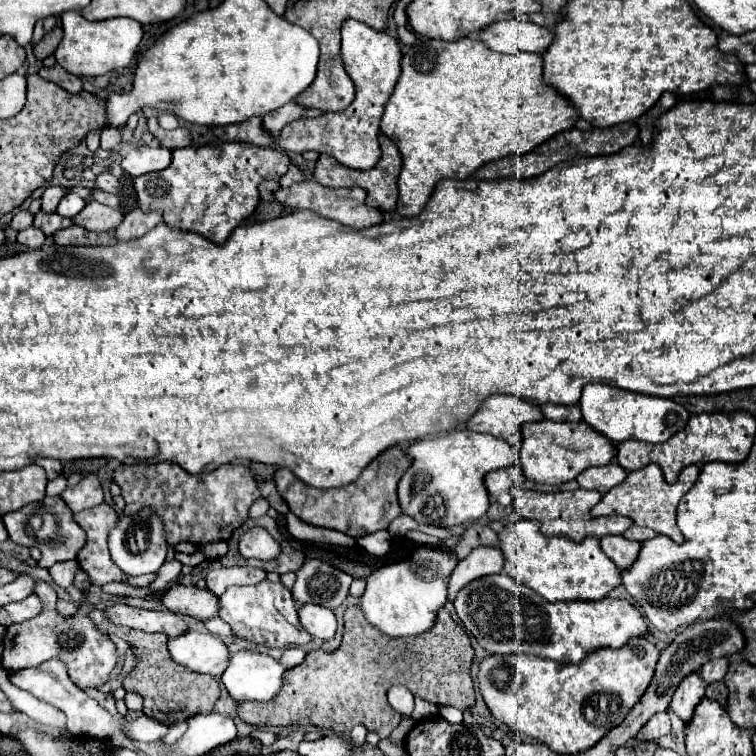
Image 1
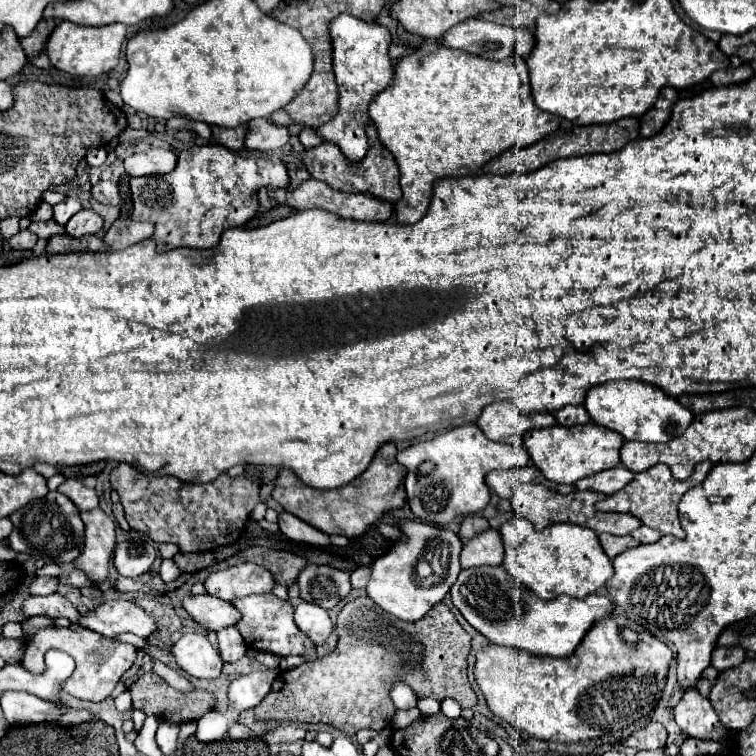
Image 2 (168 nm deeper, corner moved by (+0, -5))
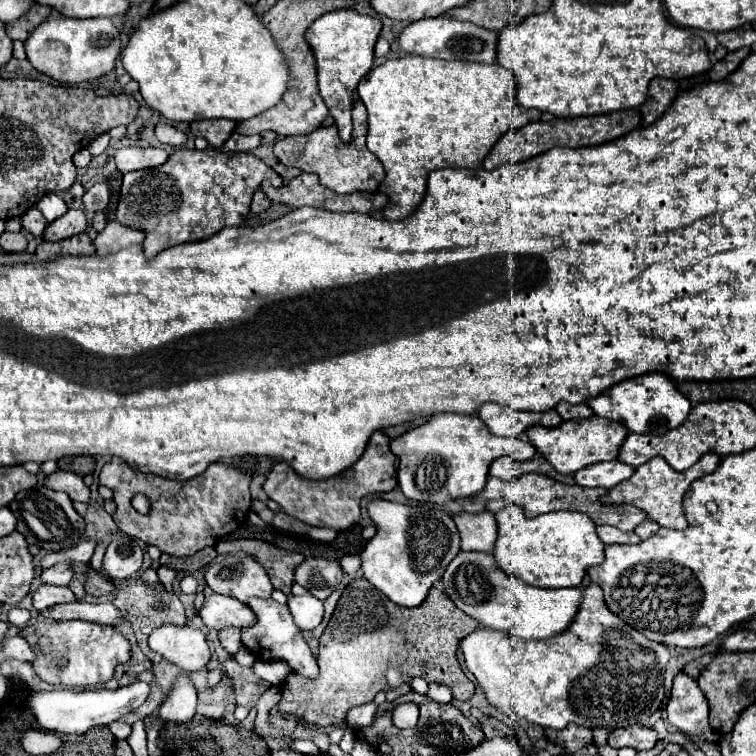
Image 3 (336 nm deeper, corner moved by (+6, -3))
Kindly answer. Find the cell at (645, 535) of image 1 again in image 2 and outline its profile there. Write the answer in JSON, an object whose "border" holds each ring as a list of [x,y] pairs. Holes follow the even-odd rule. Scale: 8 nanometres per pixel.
{"border":[[[642,525],[642,527],[638,527],[638,531],[632,531],[630,533],[634,539],[638,539],[640,543],[652,543],[652,541],[658,541],[662,535],[656,531],[656,529],[652,529],[652,527],[646,527],[646,525]]]}

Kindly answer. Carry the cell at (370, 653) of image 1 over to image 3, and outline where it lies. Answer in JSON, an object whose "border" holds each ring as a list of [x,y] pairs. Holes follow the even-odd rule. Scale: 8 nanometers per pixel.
{"border":[[[364,577],[354,579],[344,589],[334,615],[320,637],[320,675],[316,679],[308,679],[300,673],[290,673],[290,677],[286,677],[280,685],[282,697],[276,707],[282,713],[292,713],[302,719],[310,715],[306,721],[320,727],[342,727],[346,725],[346,715],[352,707],[372,701],[376,693],[384,689],[384,673],[388,667],[398,667],[406,673],[406,665],[408,677],[422,677],[428,683],[448,685],[454,699],[468,701],[474,695],[474,683],[462,673],[456,651],[462,637],[470,635],[478,627],[478,621],[456,609],[448,595],[436,587],[432,587],[424,605],[416,609],[400,609],[382,593],[376,593]]]}

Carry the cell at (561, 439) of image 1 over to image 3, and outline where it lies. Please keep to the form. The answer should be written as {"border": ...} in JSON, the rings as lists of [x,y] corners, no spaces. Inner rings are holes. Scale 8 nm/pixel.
{"border":[[[588,417],[578,421],[562,421],[558,427],[542,427],[534,425],[526,431],[526,439],[536,447],[536,451],[558,471],[564,475],[574,475],[576,471],[600,463],[600,461],[612,461],[618,457],[620,443],[626,439],[628,431],[624,431],[624,425],[604,419],[604,417]]]}

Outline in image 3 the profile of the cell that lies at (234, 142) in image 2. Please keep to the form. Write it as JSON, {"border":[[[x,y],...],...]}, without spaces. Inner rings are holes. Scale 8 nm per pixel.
{"border":[[[196,121],[190,125],[192,133],[196,137],[204,137],[212,147],[222,147],[226,143],[226,139],[232,135],[232,131],[236,129],[234,121]]]}

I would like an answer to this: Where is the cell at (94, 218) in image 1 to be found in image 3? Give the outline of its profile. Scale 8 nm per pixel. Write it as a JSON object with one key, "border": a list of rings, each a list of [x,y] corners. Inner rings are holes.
{"border":[[[68,209],[62,217],[58,217],[56,221],[52,221],[48,225],[48,231],[44,233],[44,239],[48,241],[60,241],[60,239],[68,239],[76,233],[86,231],[88,227],[88,219],[86,213],[80,209]]]}

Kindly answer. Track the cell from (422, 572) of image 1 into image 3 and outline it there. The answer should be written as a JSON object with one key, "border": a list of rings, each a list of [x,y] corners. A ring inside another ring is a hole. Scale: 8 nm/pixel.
{"border":[[[370,501],[368,515],[376,523],[378,533],[374,539],[368,541],[366,549],[362,551],[364,577],[398,607],[406,607],[406,609],[418,607],[426,599],[428,591],[442,579],[446,567],[460,551],[460,537],[458,537],[458,529],[452,517],[448,517],[438,505],[420,505],[420,503],[400,505],[400,503],[390,503],[390,501]]]}

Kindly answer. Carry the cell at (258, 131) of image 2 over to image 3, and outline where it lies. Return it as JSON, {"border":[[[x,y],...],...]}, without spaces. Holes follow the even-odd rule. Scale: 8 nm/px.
{"border":[[[234,131],[232,137],[222,145],[220,151],[228,151],[228,153],[230,151],[232,153],[236,153],[236,151],[252,151],[258,145],[262,145],[262,137],[260,135],[240,135],[238,131]]]}

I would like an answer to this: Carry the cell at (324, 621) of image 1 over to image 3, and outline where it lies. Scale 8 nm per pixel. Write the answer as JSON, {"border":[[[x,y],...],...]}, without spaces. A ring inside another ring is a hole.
{"border":[[[310,593],[300,595],[300,597],[290,597],[288,599],[290,613],[294,617],[294,623],[300,631],[310,631],[316,629],[324,617],[324,607],[322,601],[312,597]]]}

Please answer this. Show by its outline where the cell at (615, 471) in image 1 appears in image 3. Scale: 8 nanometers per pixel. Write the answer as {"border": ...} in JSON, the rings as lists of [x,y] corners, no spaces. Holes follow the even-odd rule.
{"border":[[[614,459],[610,463],[596,463],[596,465],[590,465],[584,471],[578,471],[574,475],[574,481],[580,487],[604,487],[604,489],[612,489],[620,481],[628,479],[632,473],[634,473],[634,469],[630,465],[624,465],[622,461]]]}

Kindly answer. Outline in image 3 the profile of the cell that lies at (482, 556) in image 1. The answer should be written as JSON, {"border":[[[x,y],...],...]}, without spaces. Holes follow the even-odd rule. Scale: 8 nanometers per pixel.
{"border":[[[482,511],[478,515],[458,513],[454,515],[454,523],[462,539],[460,551],[494,553],[494,545],[498,539],[498,525],[490,511]]]}

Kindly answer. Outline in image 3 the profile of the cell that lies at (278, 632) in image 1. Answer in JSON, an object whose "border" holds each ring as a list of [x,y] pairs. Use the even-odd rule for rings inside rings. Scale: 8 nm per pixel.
{"border":[[[250,597],[246,601],[246,605],[254,611],[256,623],[246,627],[246,629],[242,629],[244,647],[248,647],[256,657],[282,659],[282,661],[286,661],[292,667],[292,671],[302,673],[302,675],[306,675],[310,679],[316,677],[316,673],[318,673],[316,659],[312,657],[312,651],[310,651],[308,643],[304,641],[300,629],[296,629],[294,621],[292,621],[292,615],[288,611],[288,605],[276,603],[274,599],[260,599],[260,597]]]}

